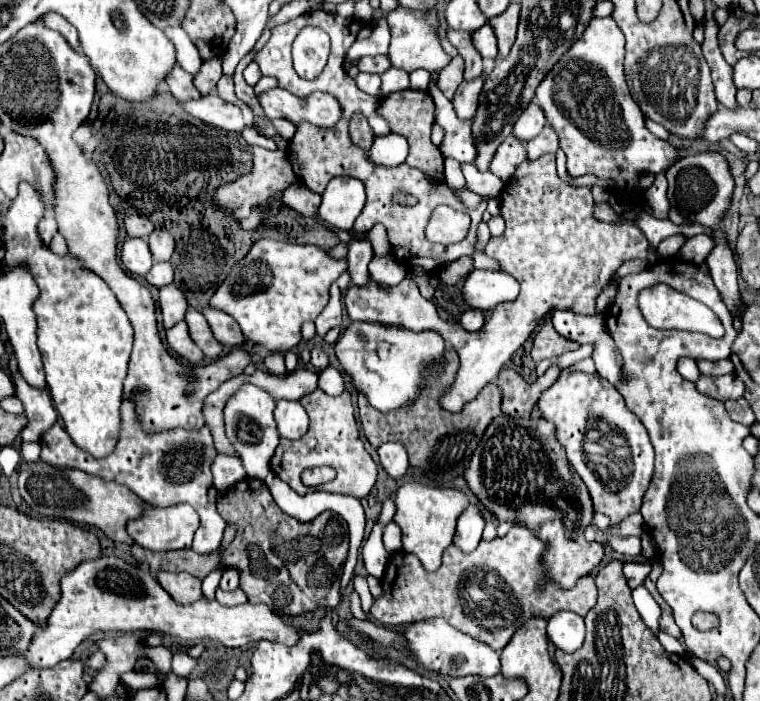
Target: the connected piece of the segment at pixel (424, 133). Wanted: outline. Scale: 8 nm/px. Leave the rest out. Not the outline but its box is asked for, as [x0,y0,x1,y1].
[377,89,443,187]

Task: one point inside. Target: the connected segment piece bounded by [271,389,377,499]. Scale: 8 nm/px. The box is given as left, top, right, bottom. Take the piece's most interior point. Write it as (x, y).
(333, 439)

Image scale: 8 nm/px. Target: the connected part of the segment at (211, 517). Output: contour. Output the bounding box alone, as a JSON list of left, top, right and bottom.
[41,401,227,553]

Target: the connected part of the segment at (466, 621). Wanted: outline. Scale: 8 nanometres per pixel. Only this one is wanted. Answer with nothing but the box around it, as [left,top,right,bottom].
[371,525,597,651]

